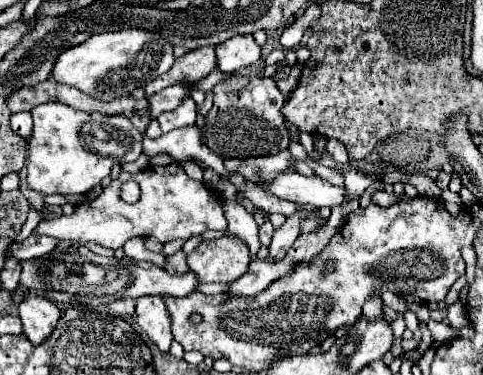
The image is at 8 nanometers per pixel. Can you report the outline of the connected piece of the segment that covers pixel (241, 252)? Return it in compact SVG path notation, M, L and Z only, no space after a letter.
M226 234L220 240L202 242L186 262L200 282L232 282L248 270L250 252L240 238Z

